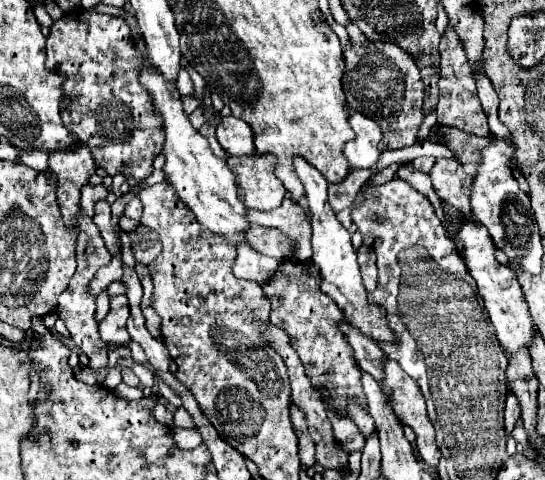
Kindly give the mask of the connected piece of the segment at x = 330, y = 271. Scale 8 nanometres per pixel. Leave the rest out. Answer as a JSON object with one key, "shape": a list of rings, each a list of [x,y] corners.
{"shape":[[[294,157],[294,171],[306,191],[304,197],[308,201],[308,217],[312,227],[312,263],[320,269],[320,291],[332,297],[336,305],[340,305],[340,309],[344,311],[344,317],[352,321],[356,327],[360,327],[368,337],[372,339],[380,337],[382,341],[388,341],[392,333],[384,329],[384,321],[380,321],[380,309],[376,309],[374,305],[368,305],[368,295],[362,287],[360,267],[356,261],[356,249],[352,247],[352,241],[350,241],[350,233],[336,219],[336,213],[328,203],[328,181],[304,157]]]}

